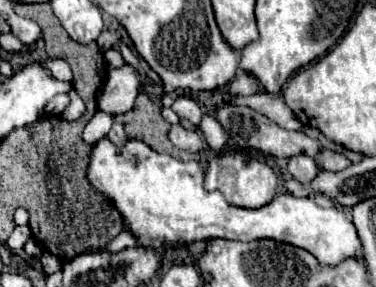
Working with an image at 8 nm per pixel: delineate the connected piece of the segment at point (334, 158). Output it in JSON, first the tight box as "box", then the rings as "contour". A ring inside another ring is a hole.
{"box":[316,148,350,172],"contour":[[[324,148],[324,150],[318,154],[316,164],[318,164],[318,166],[322,166],[324,170],[338,172],[338,170],[348,168],[350,160],[348,160],[346,156],[342,156],[342,154],[338,154],[338,152],[332,152],[332,150],[326,150],[326,148]]]}

